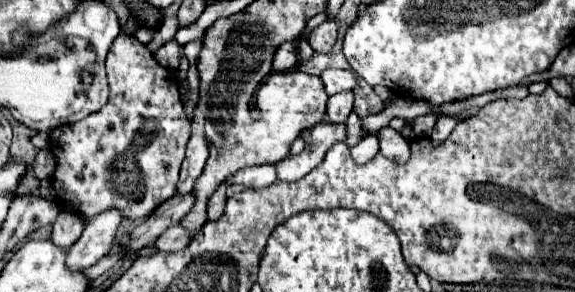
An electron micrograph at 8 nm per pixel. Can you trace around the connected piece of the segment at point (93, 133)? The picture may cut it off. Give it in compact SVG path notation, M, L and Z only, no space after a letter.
M120 33L110 47L106 59L106 73L110 85L108 103L82 121L56 127L50 133L50 151L56 157L56 171L52 175L52 185L56 189L56 199L76 205L84 221L102 213L108 207L118 207L130 219L144 219L166 199L176 195L178 171L184 161L184 149L190 139L190 125L182 109L178 77L162 67L154 55L132 35Z

